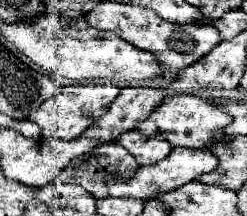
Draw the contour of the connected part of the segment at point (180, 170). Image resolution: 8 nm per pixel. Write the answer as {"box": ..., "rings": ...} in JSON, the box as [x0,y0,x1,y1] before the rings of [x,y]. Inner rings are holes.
{"box":[106,147,218,199],"rings":[[[174,147],[172,153],[154,165],[144,165],[136,171],[136,175],[130,181],[108,177],[106,185],[110,187],[112,197],[136,197],[136,199],[148,199],[148,195],[156,195],[156,191],[174,191],[176,187],[182,187],[194,179],[198,179],[204,173],[210,173],[218,165],[218,159],[202,149],[186,149],[186,147]]]}

